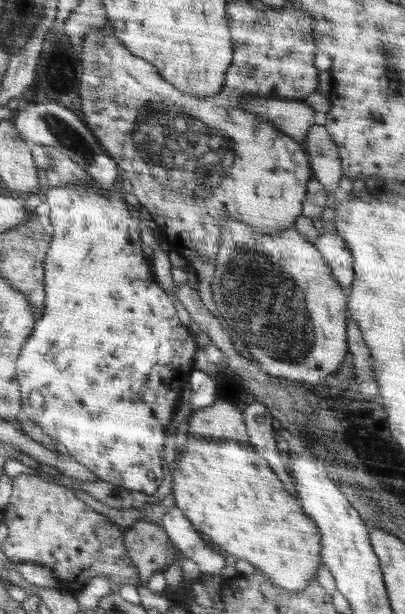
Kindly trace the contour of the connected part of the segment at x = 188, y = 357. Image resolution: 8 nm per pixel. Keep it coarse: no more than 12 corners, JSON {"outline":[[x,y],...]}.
{"outline":[[49,187],[21,410],[163,492],[194,335],[123,195]]}

